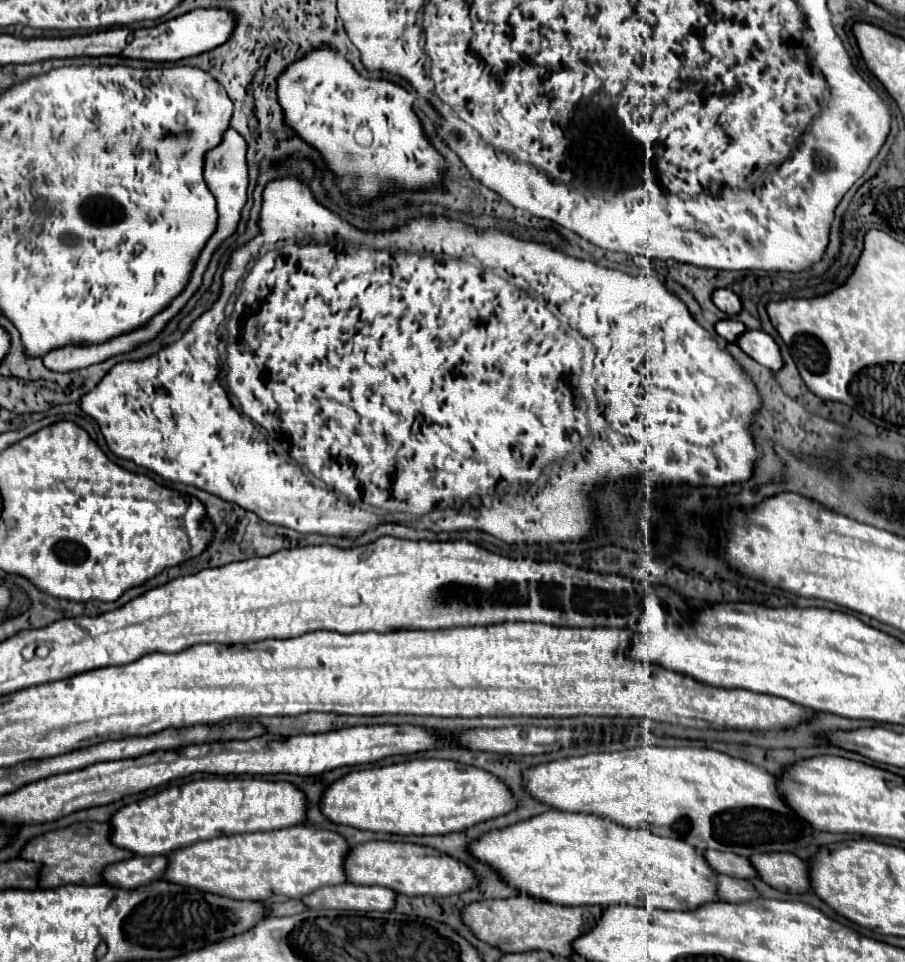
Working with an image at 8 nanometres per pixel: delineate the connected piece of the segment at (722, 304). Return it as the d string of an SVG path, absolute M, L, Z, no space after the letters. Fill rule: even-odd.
M716 289L714 295L712 295L712 301L714 301L714 305L716 305L720 311L728 313L730 317L734 317L734 315L738 315L738 313L742 311L740 297L738 297L732 289Z

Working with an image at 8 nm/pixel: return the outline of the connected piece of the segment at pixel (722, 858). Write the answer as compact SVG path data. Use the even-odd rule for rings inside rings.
M706 849L706 851L702 851L702 855L716 873L724 873L724 875L738 877L738 879L756 877L754 867L750 865L750 861L746 857L738 857L736 853L718 853L714 849Z

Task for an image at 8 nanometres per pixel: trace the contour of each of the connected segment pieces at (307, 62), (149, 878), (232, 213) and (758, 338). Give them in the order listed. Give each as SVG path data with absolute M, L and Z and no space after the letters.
M316 49L304 59L292 63L278 79L278 97L286 123L302 139L306 139L306 143L322 153L326 165L338 175L338 183L352 203L358 203L360 199L374 199L382 191L428 189L430 185L438 185L442 155L422 133L422 125L412 111L414 95L390 81L374 81L358 75L354 67L338 55L338 51Z
M162 855L154 857L130 857L102 871L102 883L116 885L120 889L136 889L162 877L168 859Z
M226 129L222 141L206 153L204 159L204 181L212 195L216 197L218 219L222 213L228 213L228 223L236 223L238 227L242 207L246 205L246 189L248 189L248 165L246 165L246 141L234 129Z
M746 331L746 333L742 333L742 337L736 343L746 355L754 357L754 361L758 361L760 365L764 365L772 371L780 371L784 367L780 347L776 345L776 341L768 333Z

